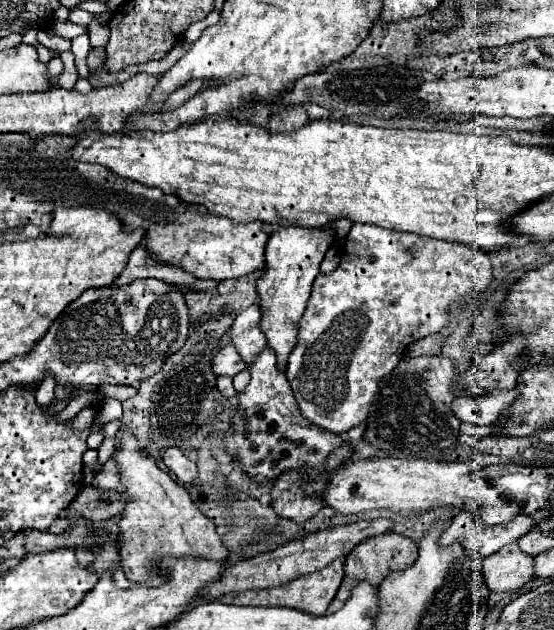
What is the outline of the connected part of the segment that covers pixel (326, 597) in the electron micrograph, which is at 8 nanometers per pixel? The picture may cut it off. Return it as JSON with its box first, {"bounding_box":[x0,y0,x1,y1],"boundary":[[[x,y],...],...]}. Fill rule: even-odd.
{"bounding_box":[219,560,343,614],"boundary":[[[333,560],[321,570],[315,570],[311,574],[299,576],[295,580],[289,580],[285,584],[273,586],[273,588],[261,588],[261,590],[245,590],[245,592],[231,592],[221,596],[219,600],[223,604],[239,604],[239,606],[289,606],[297,610],[305,610],[311,614],[325,614],[331,600],[335,598],[339,586],[343,580],[343,560]]]}

